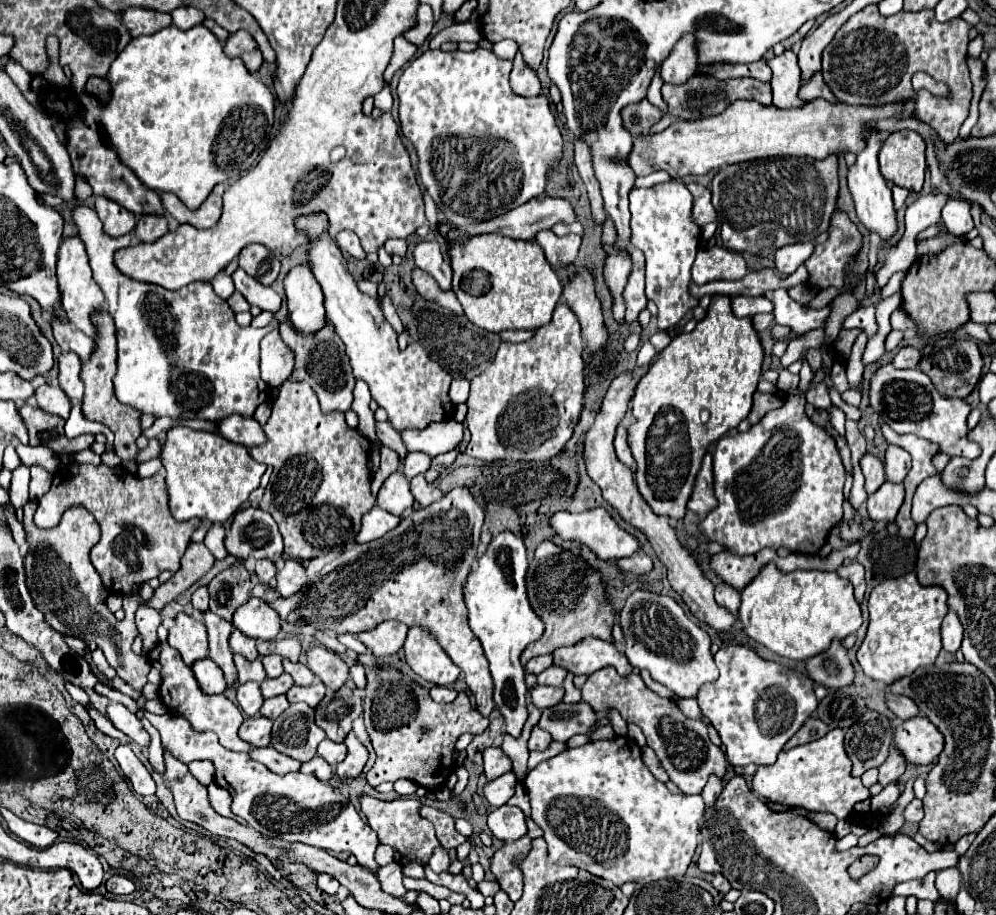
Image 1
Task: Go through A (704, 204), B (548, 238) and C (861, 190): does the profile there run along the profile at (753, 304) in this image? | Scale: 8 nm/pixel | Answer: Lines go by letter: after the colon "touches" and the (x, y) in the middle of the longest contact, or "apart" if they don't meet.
A: apart
B: apart
C: apart

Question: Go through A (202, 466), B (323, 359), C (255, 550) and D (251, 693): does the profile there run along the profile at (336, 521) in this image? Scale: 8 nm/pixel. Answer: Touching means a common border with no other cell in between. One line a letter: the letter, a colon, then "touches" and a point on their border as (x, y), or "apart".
A: touches (254, 458)
B: touches (316, 396)
C: touches (278, 527)
D: apart

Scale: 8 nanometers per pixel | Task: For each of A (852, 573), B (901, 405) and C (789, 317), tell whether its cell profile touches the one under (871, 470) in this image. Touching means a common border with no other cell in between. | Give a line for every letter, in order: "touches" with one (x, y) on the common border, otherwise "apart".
A: apart
B: apart
C: apart

